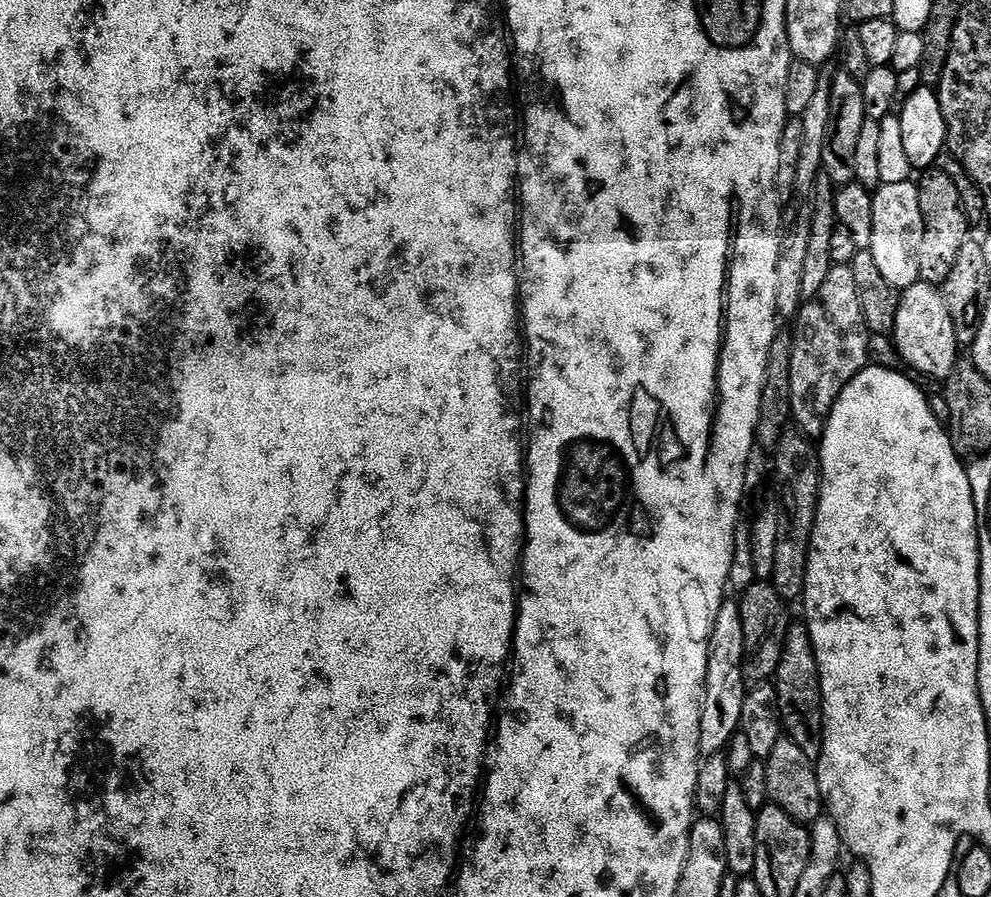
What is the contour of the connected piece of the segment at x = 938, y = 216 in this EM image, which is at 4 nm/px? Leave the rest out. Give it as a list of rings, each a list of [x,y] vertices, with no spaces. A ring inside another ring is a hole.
[[[925,171],[921,175],[924,177],[918,180],[925,234],[922,235],[921,244],[916,247],[916,252],[921,270],[920,280],[925,284],[943,286],[946,278],[950,278],[950,270],[954,270],[954,262],[958,262],[962,242],[970,238],[970,232],[968,216],[964,213],[963,202],[960,201],[959,186],[952,181],[950,173],[936,171]]]

